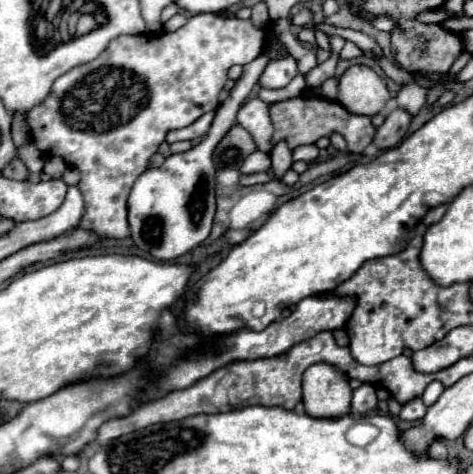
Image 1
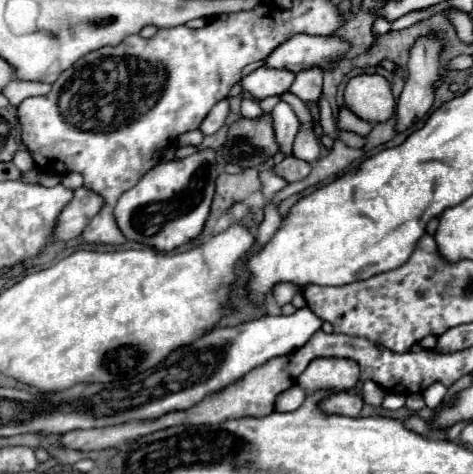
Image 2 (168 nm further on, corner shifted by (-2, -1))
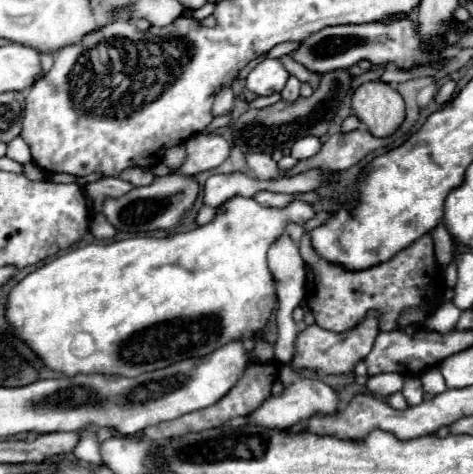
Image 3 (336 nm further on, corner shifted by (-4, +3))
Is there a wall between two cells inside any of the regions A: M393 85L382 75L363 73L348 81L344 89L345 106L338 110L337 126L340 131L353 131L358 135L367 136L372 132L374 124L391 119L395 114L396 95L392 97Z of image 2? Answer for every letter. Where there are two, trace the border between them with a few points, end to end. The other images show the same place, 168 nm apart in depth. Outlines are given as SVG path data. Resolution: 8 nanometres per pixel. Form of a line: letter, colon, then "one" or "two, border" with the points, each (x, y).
A: two, border (345, 106), (359, 116), (373, 124)

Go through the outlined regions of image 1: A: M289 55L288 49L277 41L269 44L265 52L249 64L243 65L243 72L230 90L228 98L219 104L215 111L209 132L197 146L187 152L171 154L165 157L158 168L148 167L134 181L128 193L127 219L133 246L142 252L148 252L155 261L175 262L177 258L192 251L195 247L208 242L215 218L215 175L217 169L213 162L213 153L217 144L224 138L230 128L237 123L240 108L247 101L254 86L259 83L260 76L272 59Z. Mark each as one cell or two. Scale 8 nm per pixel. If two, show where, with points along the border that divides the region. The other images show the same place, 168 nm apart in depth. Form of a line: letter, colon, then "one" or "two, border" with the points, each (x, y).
A: one

